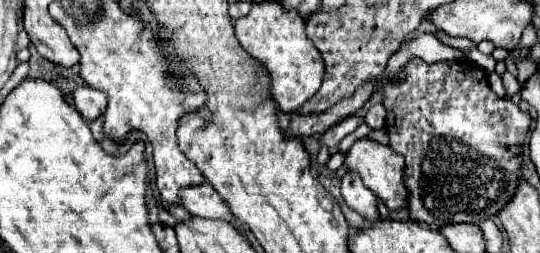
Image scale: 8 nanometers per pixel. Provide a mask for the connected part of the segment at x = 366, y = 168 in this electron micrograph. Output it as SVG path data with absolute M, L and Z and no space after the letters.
M357 139L353 143L353 147L347 151L345 155L345 167L351 173L357 173L363 181L363 185L367 185L383 203L389 211L397 211L401 207L405 207L407 203L407 189L403 185L403 155L391 151L391 147L385 147L373 139Z

